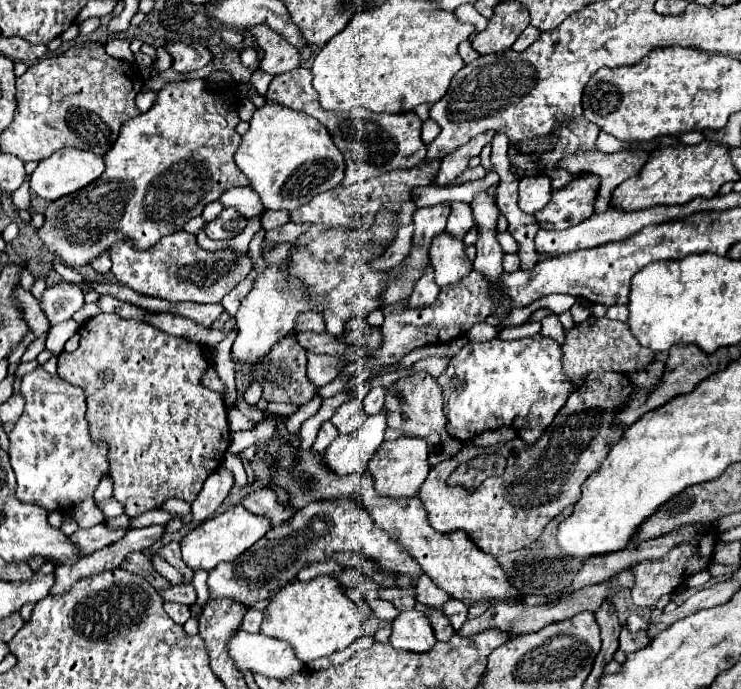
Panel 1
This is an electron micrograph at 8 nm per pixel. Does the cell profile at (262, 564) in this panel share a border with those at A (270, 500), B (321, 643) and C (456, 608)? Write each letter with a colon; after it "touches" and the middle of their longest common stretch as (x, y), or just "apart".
A: touches (285, 519)
B: touches (282, 588)
C: touches (445, 602)

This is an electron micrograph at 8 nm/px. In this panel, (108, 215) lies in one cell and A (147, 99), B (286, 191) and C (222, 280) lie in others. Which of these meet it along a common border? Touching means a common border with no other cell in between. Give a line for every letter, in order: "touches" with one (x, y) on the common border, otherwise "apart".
A: touches (151, 105)
B: touches (237, 165)
C: touches (148, 248)

